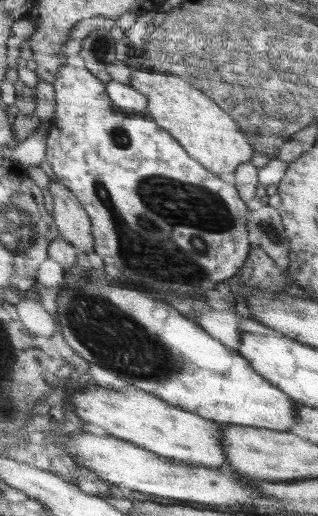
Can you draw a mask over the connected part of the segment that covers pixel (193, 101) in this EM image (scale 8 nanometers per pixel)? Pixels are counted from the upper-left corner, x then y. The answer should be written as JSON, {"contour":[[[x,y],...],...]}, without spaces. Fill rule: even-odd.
{"contour":[[[136,70],[132,72],[129,82],[140,94],[147,98],[147,110],[158,126],[174,134],[206,170],[213,171],[221,177],[231,178],[238,166],[248,162],[252,158],[252,146],[244,138],[242,130],[238,124],[222,112],[206,94],[190,86],[188,82],[180,82],[178,76],[174,74],[160,74],[160,72],[142,72]]]}

